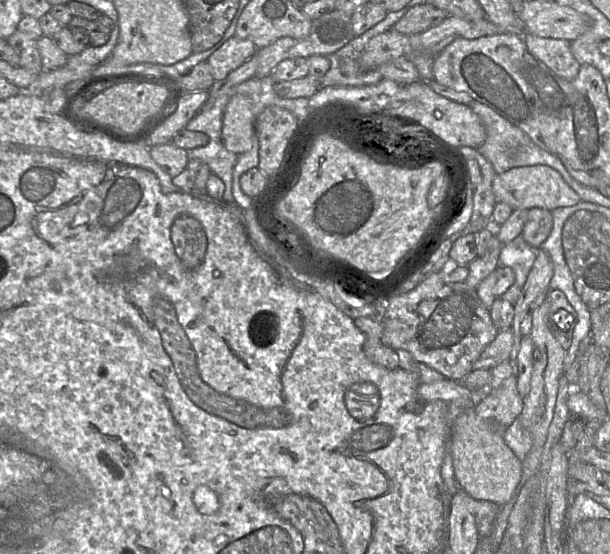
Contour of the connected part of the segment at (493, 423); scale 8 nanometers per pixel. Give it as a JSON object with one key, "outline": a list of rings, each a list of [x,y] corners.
{"outline":[[[475,408],[462,411],[453,423],[451,454],[455,477],[460,488],[472,498],[504,505],[516,493],[522,477],[522,461],[504,442],[505,431],[506,427],[498,421],[480,417]]]}

